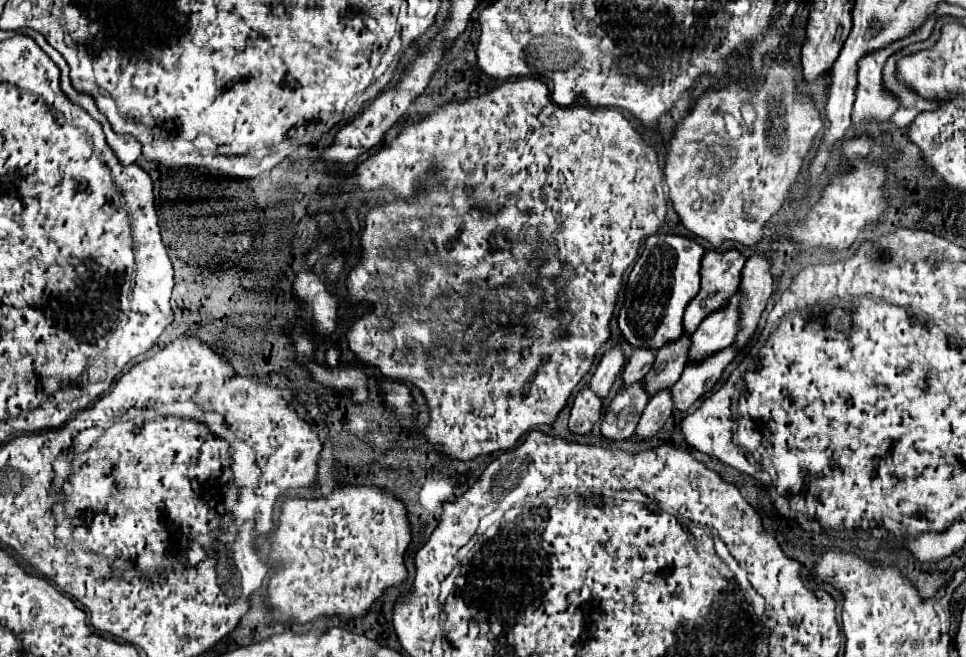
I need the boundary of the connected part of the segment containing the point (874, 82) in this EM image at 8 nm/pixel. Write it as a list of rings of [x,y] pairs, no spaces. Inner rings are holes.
[[[920,27],[918,31],[914,31],[912,35],[904,37],[904,39],[898,39],[894,43],[888,43],[886,47],[880,47],[880,49],[874,49],[874,51],[868,51],[860,61],[858,61],[858,85],[856,85],[856,101],[854,101],[854,109],[852,109],[852,127],[854,129],[860,129],[862,125],[870,125],[870,123],[882,123],[886,121],[896,109],[898,109],[898,103],[894,103],[894,97],[886,95],[882,91],[882,67],[884,67],[884,61],[898,49],[902,47],[908,47],[910,43],[916,43],[916,41],[924,41],[928,39],[928,35],[932,33],[932,27]]]

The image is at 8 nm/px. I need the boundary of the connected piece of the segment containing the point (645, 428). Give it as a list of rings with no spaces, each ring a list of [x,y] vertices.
[[[662,389],[654,397],[650,397],[650,403],[646,405],[642,419],[638,423],[638,429],[636,429],[638,439],[654,437],[662,429],[664,421],[672,415],[672,409],[674,409],[672,389]]]

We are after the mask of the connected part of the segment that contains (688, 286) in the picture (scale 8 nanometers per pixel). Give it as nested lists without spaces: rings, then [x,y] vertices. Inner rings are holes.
[[[656,233],[644,241],[644,249],[624,285],[624,305],[618,315],[622,335],[634,347],[662,347],[682,335],[682,315],[700,287],[700,259],[704,247],[686,235]]]

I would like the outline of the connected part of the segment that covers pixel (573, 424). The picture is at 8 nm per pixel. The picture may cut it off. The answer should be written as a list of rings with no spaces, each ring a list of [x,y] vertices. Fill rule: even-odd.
[[[588,385],[582,387],[582,391],[576,395],[572,411],[570,411],[570,429],[574,433],[588,433],[594,423],[600,421],[604,409],[604,399],[598,397]]]

